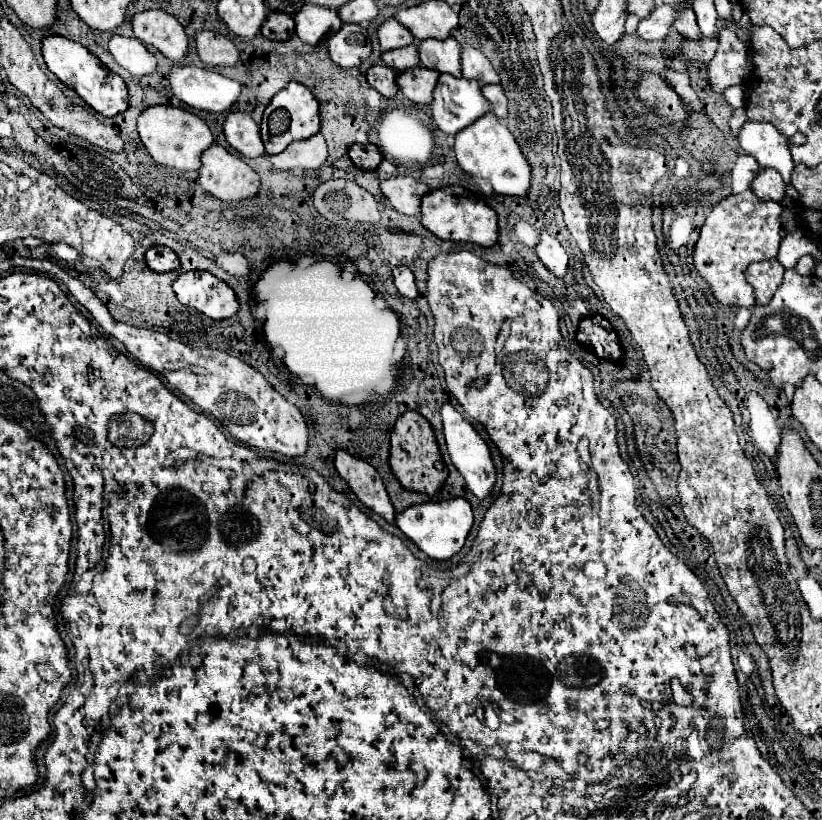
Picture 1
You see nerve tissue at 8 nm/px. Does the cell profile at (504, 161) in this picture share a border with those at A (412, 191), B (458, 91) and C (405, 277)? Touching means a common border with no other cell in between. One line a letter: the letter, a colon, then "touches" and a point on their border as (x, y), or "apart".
A: apart
B: touches (473, 122)
C: apart

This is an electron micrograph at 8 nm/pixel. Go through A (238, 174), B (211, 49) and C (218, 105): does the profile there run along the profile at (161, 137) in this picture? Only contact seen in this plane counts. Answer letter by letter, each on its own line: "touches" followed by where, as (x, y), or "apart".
A: touches (202, 153)
B: apart
C: touches (189, 108)

